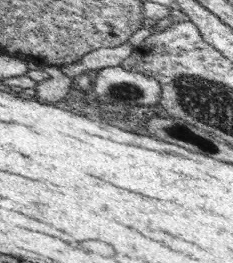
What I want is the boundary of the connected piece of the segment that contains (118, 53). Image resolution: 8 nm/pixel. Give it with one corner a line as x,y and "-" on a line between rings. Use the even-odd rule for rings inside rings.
123,43
113,48
102,48
87,53
77,63
68,63
59,66
59,70
68,77
84,74
87,70
105,69
105,67
117,67
122,61
133,53
134,47
131,43

